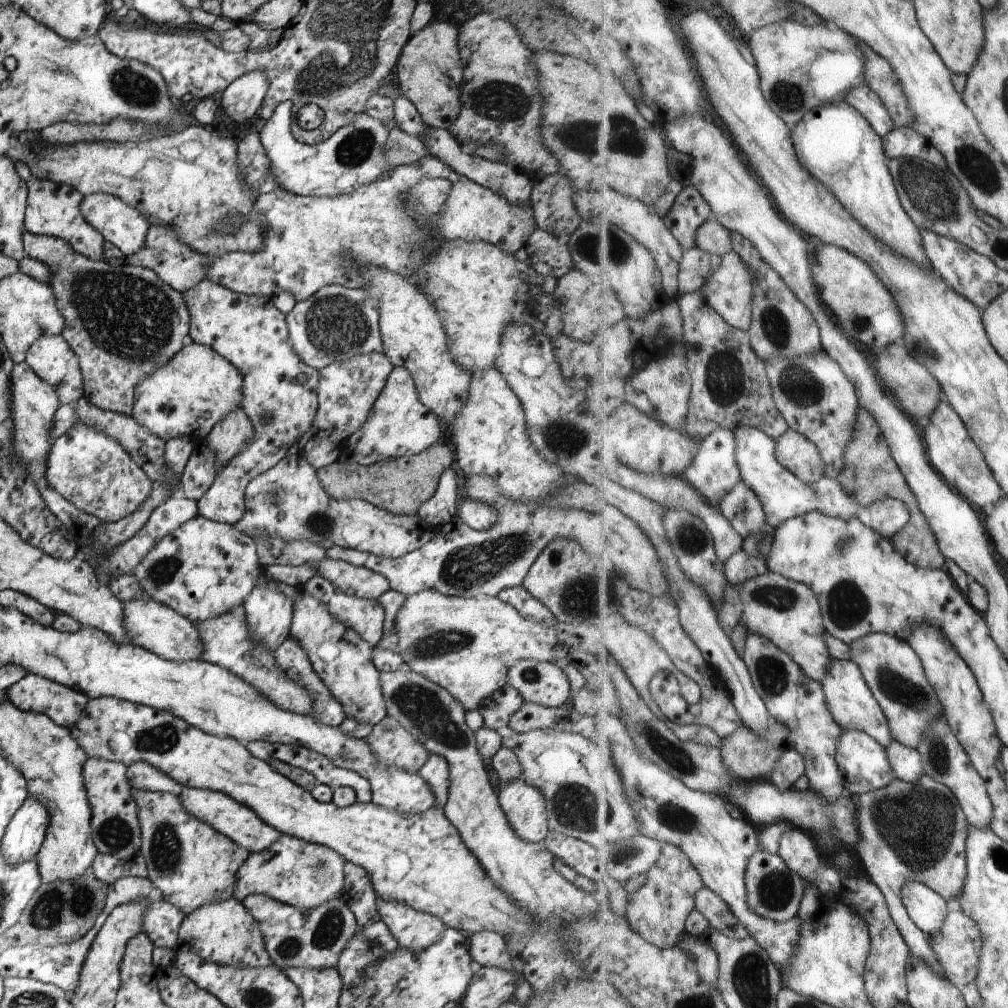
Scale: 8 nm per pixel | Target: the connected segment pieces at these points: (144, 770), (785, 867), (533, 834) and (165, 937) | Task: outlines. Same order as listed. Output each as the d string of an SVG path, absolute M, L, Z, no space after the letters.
M137 762L130 765L127 767L127 776L132 787L143 791L170 793L178 797L186 788L148 763Z
M758 851L747 872L747 899L751 909L760 916L776 922L787 923L799 917L810 880L799 875L780 853Z
M522 778L510 781L500 787L499 803L506 815L506 820L510 828L515 831L522 840L540 844L548 836L550 828L548 826L548 813L546 801L541 790L526 784Z
M166 899L147 904L143 914L142 932L148 935L155 947L178 949L178 931L185 914Z

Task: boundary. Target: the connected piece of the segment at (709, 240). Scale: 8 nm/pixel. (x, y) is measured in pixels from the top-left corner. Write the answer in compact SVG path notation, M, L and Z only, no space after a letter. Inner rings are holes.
M718 220L707 222L698 231L696 248L715 255L731 253L734 248L731 229Z

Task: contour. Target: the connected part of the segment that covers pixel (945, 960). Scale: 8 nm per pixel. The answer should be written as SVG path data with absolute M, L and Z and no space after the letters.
M959 903L951 904L951 911L944 926L931 935L931 941L938 953L940 962L944 965L947 977L959 987L972 984L980 976L981 952L983 951L983 930L961 907Z

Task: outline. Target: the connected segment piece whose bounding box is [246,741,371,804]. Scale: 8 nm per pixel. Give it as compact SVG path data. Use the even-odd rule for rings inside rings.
M250 741L246 743L246 747L255 757L263 761L269 762L271 759L278 759L310 771L317 778L319 784L329 786L334 790L338 786L348 786L356 791L358 802L366 804L371 802L371 784L368 780L353 770L337 767L325 754L309 750L302 745L294 746L288 743L273 743L270 741Z

